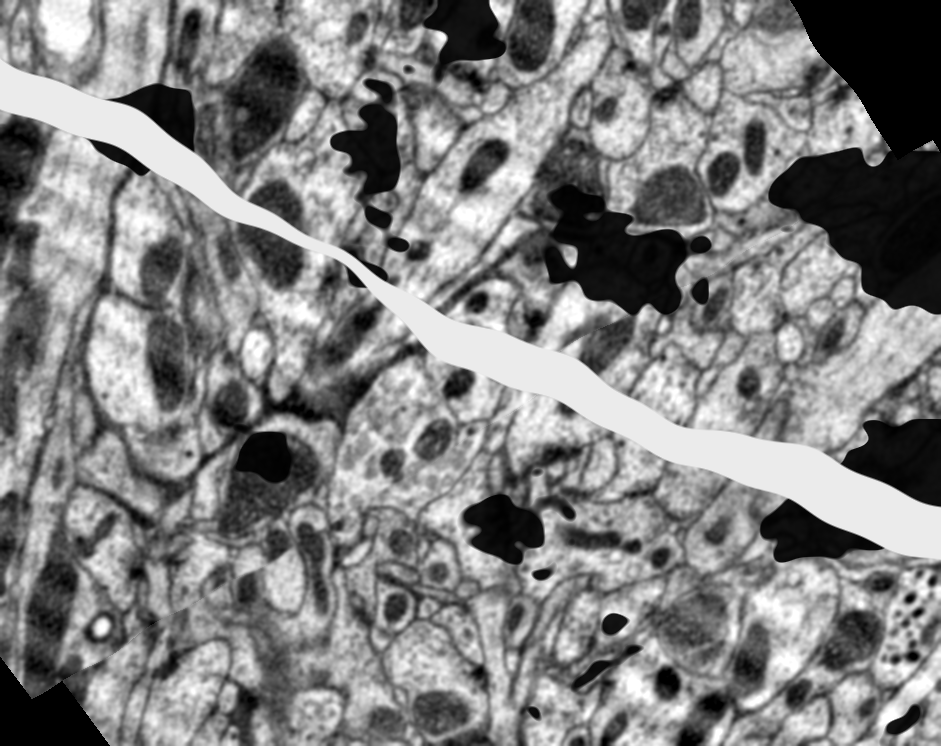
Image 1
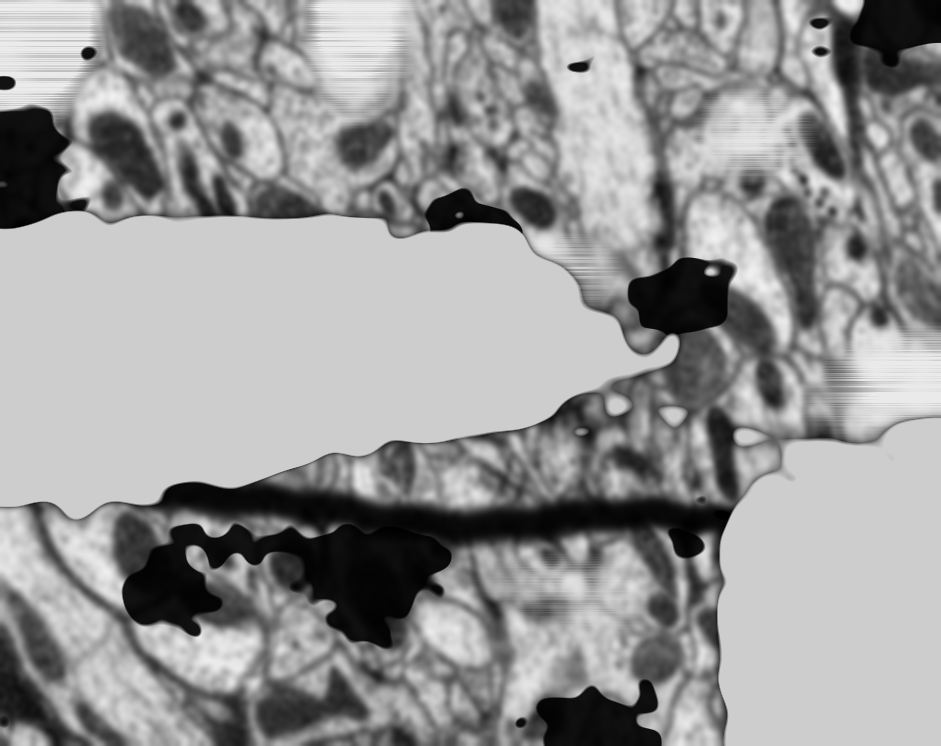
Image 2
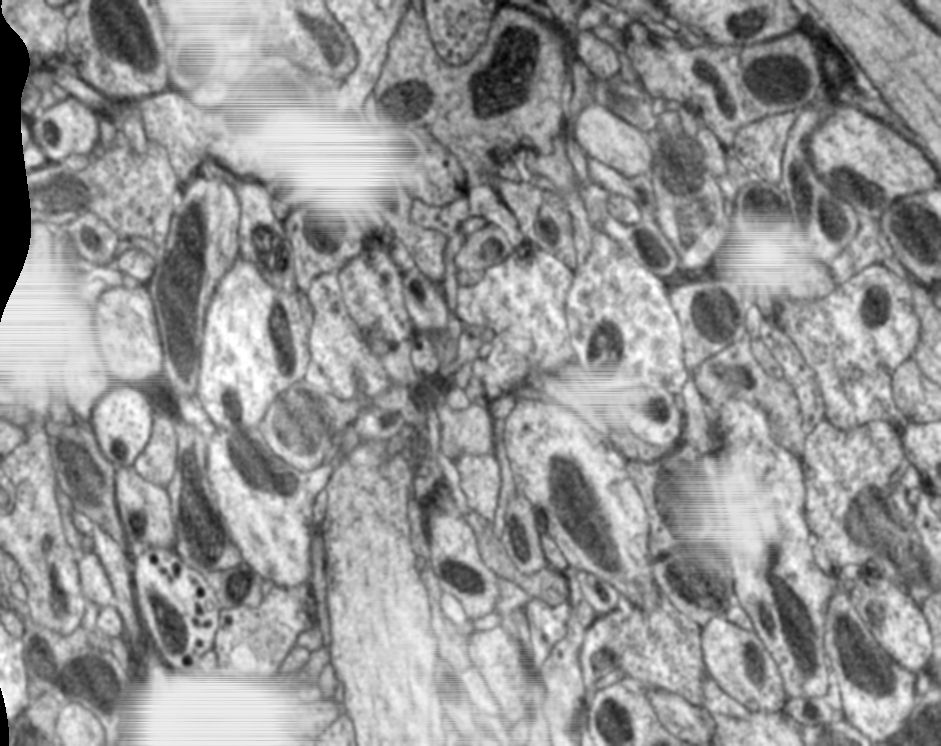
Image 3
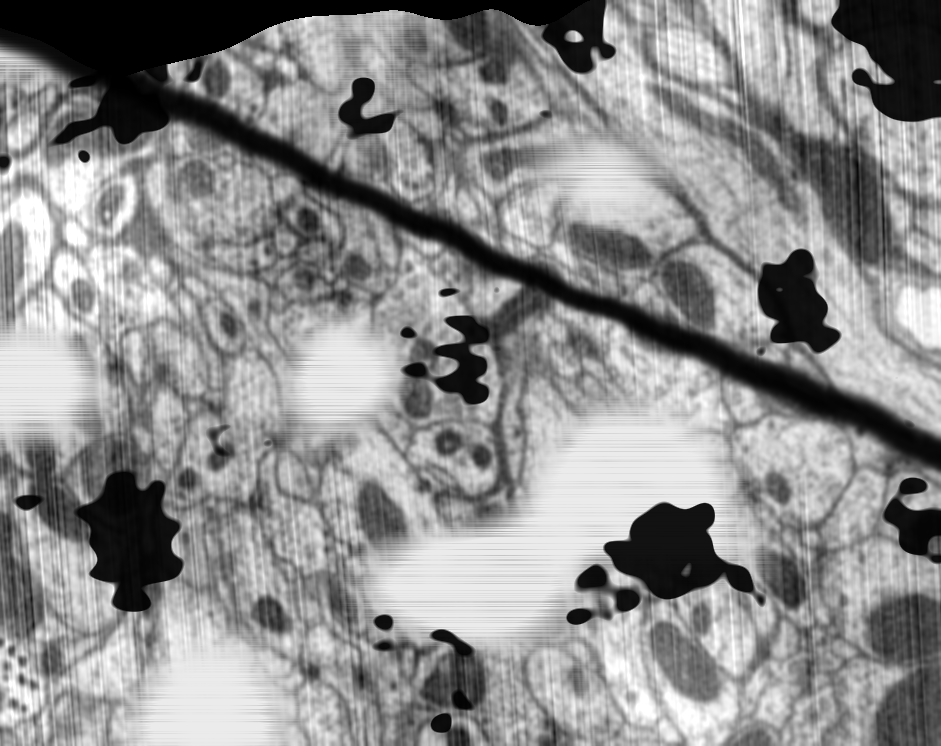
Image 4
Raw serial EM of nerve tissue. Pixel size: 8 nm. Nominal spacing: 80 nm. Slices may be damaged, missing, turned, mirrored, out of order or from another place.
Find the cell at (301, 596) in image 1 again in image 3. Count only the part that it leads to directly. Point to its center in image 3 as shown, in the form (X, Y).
(600, 134)

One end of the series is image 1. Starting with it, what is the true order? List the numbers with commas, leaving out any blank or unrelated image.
1, 4, 2, 3

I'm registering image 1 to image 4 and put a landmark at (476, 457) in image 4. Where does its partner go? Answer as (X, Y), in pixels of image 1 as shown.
(476, 310)

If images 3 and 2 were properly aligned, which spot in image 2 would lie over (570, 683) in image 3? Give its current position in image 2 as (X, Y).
(409, 101)

